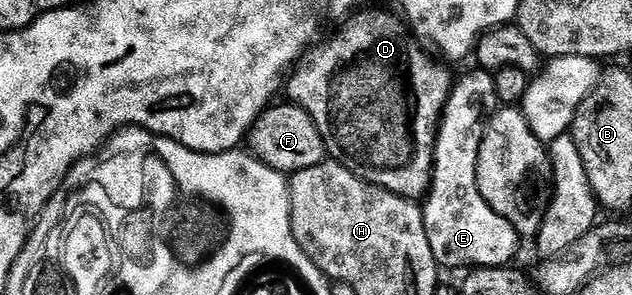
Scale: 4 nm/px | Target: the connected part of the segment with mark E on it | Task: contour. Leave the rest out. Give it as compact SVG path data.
M443 141L436 142L435 154L439 156L435 161L435 169L431 176L431 190L425 196L425 202L422 204L423 220L425 221L425 233L429 237L429 249L433 249L433 257L440 268L447 267L467 267L466 269L478 269L480 267L506 267L512 261L511 258L519 251L521 237L481 197L481 189L475 180L474 170L470 166L462 167L459 163L446 163L443 160L443 154L447 147Z

